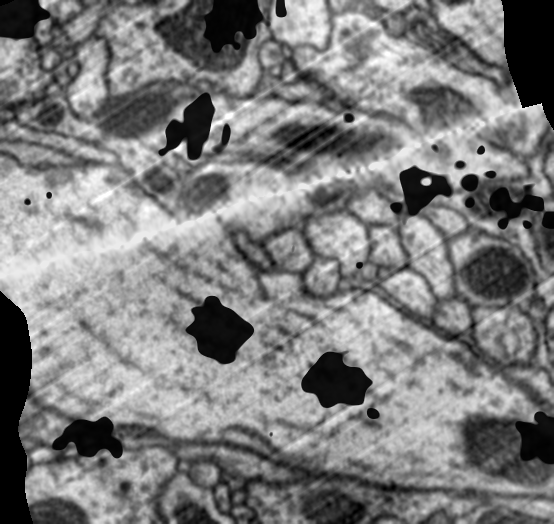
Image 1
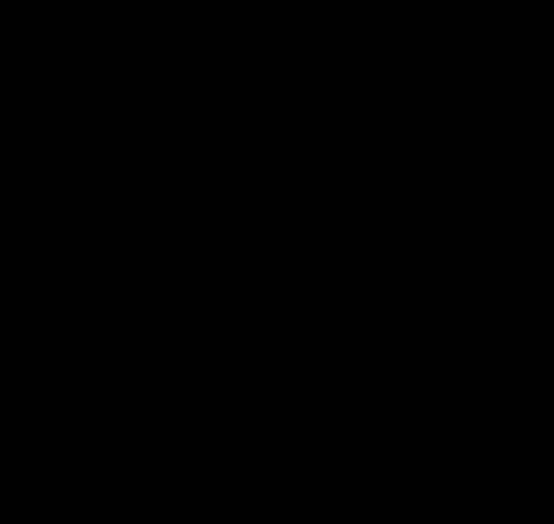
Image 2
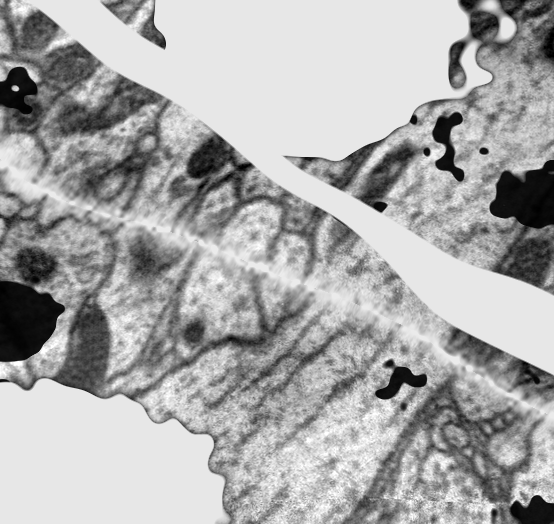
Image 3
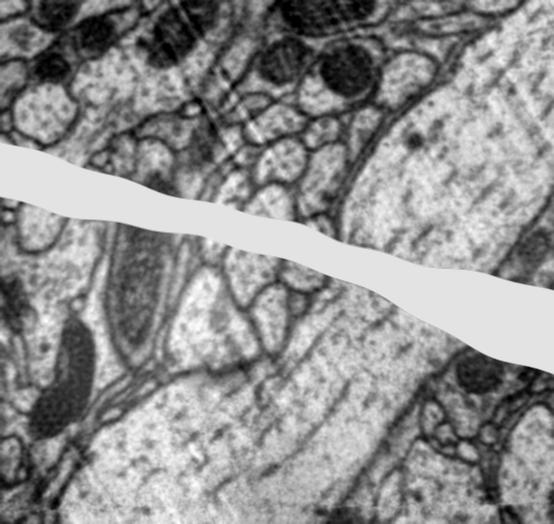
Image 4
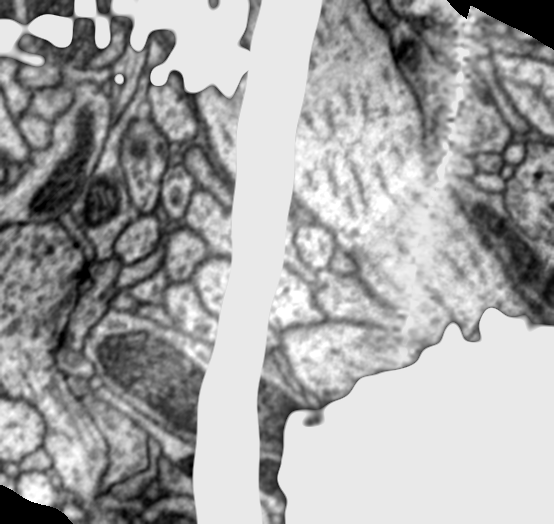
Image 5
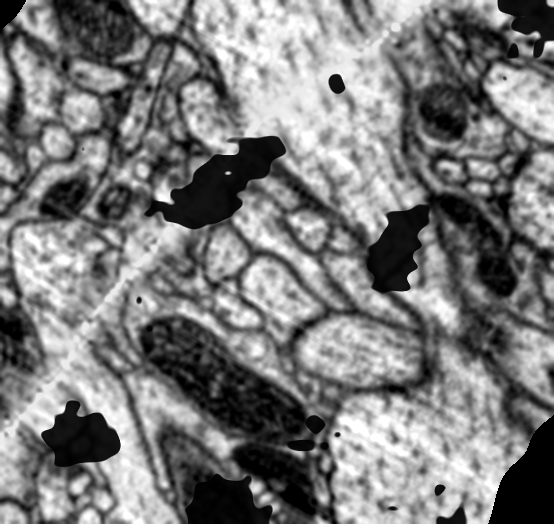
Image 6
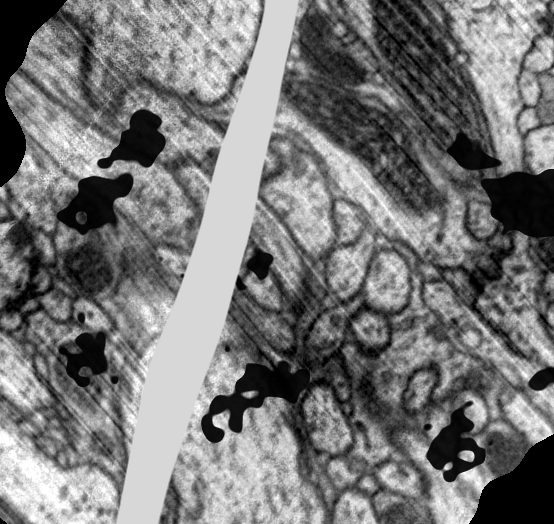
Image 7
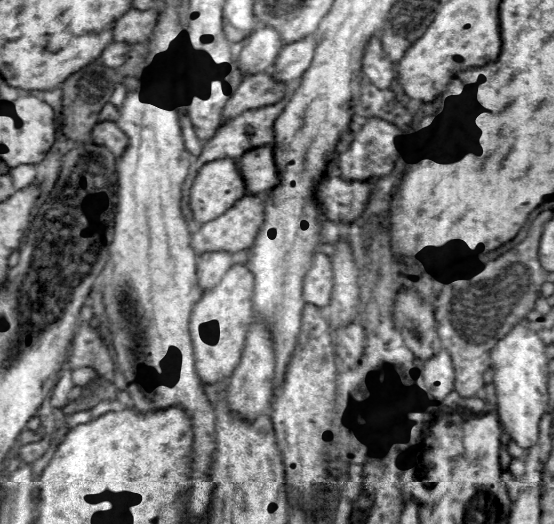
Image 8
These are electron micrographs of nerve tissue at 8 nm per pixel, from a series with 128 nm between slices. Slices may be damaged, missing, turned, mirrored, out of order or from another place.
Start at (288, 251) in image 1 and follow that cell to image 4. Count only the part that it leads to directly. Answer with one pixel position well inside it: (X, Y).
(270, 309)

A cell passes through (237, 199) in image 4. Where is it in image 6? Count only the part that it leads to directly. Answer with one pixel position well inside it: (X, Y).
(230, 305)

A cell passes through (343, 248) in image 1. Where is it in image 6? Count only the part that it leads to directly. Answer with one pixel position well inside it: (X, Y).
(267, 283)

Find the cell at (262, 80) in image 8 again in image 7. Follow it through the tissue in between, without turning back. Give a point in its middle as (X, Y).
(419, 385)

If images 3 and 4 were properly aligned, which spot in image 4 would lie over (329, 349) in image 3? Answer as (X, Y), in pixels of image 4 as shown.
(323, 343)

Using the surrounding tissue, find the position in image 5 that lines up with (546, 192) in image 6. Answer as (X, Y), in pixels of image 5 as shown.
(548, 184)

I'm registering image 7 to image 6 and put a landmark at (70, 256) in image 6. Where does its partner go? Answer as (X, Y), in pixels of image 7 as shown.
(485, 317)

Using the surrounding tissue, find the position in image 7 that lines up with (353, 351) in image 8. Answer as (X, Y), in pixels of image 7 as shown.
(141, 259)

